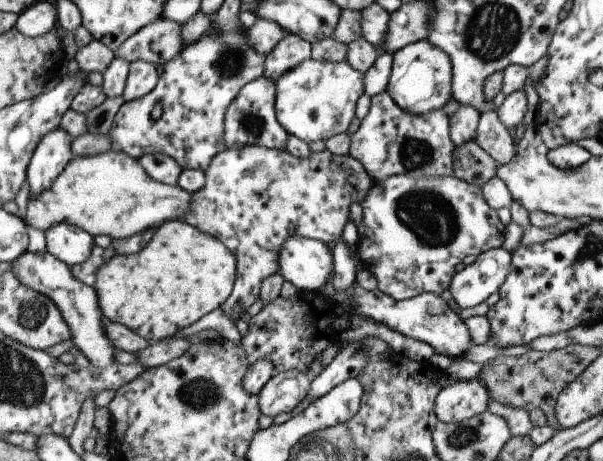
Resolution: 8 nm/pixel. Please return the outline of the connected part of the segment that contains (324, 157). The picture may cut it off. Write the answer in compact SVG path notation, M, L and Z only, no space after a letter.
M256 144L231 147L218 152L204 168L204 185L194 193L193 200L184 210L181 220L193 228L221 241L236 260L235 278L229 296L220 310L229 320L231 310L240 306L241 315L257 302L259 284L263 278L278 272L278 252L290 236L315 239L330 246L341 236L343 226L349 220L349 204L360 203L375 181L349 155L333 155L327 149L310 152L306 157L294 157L283 149L268 149Z

